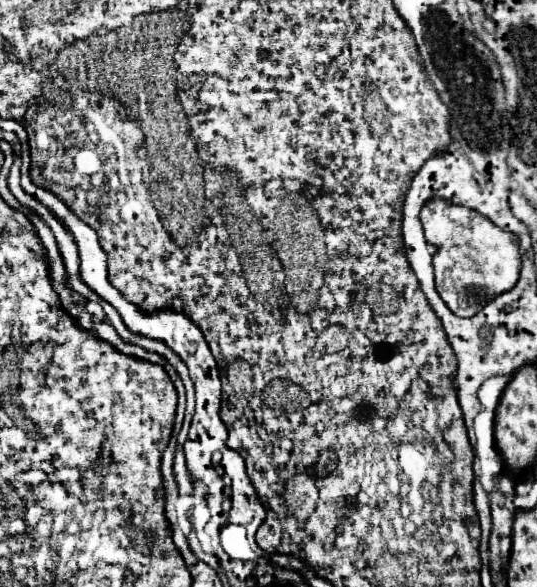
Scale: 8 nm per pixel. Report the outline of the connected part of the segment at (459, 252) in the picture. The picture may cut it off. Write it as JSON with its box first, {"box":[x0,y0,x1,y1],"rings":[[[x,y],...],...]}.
{"box":[421,200,521,318],"rings":[[[447,200],[427,202],[421,210],[421,222],[427,242],[437,246],[433,256],[437,292],[453,314],[471,318],[495,296],[509,292],[517,284],[521,254],[513,234],[499,230],[481,214]]]}

